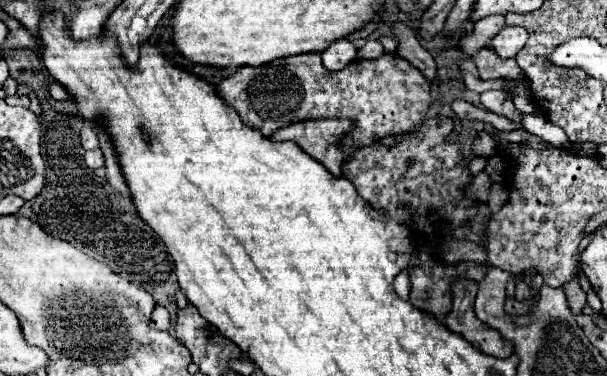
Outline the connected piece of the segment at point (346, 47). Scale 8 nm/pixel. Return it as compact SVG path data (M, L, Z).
M338 39L330 43L320 55L328 71L338 71L356 59L356 47L348 39Z

